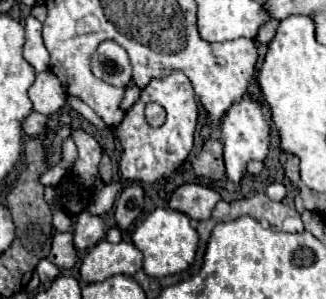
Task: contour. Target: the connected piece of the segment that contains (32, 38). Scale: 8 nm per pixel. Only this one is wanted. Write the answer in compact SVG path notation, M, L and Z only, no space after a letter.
M29 16L25 20L25 46L23 46L23 56L35 68L35 72L43 72L45 68L49 68L49 52L47 52L47 48L43 44L41 28L43 28L43 24L37 18Z

